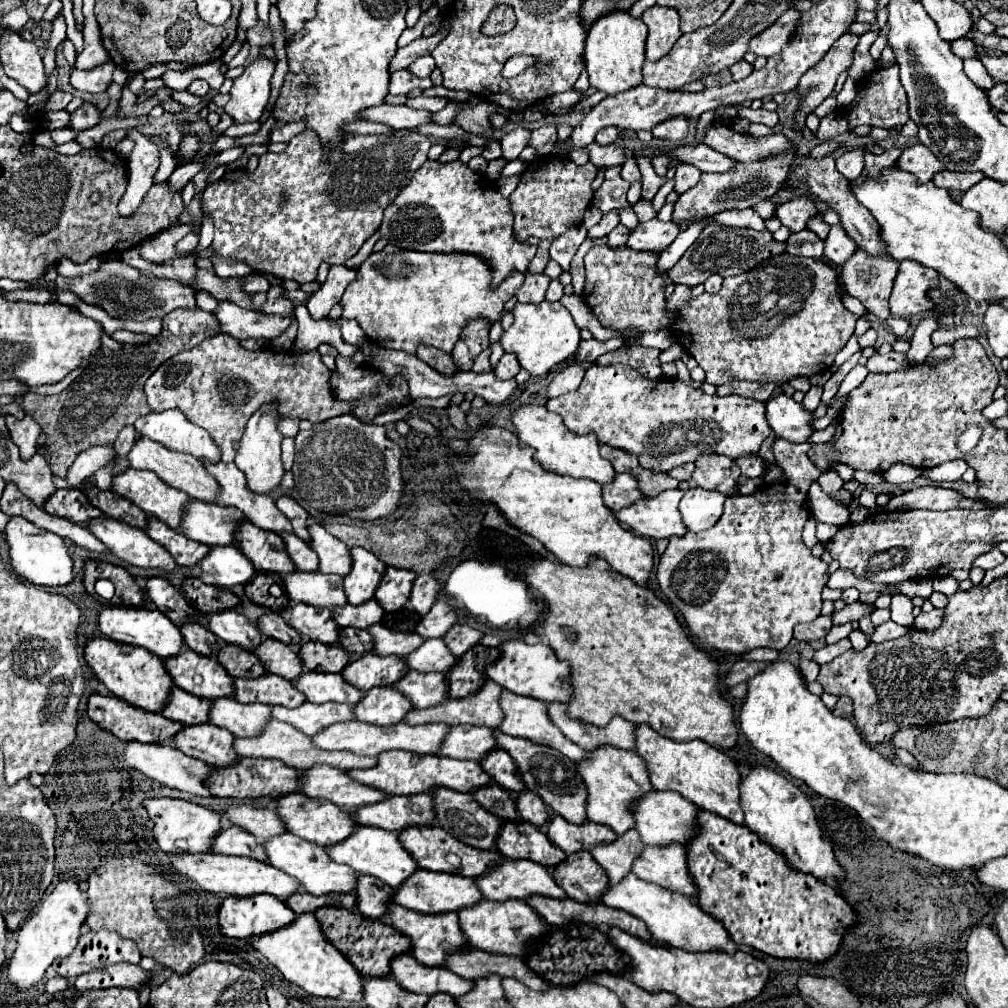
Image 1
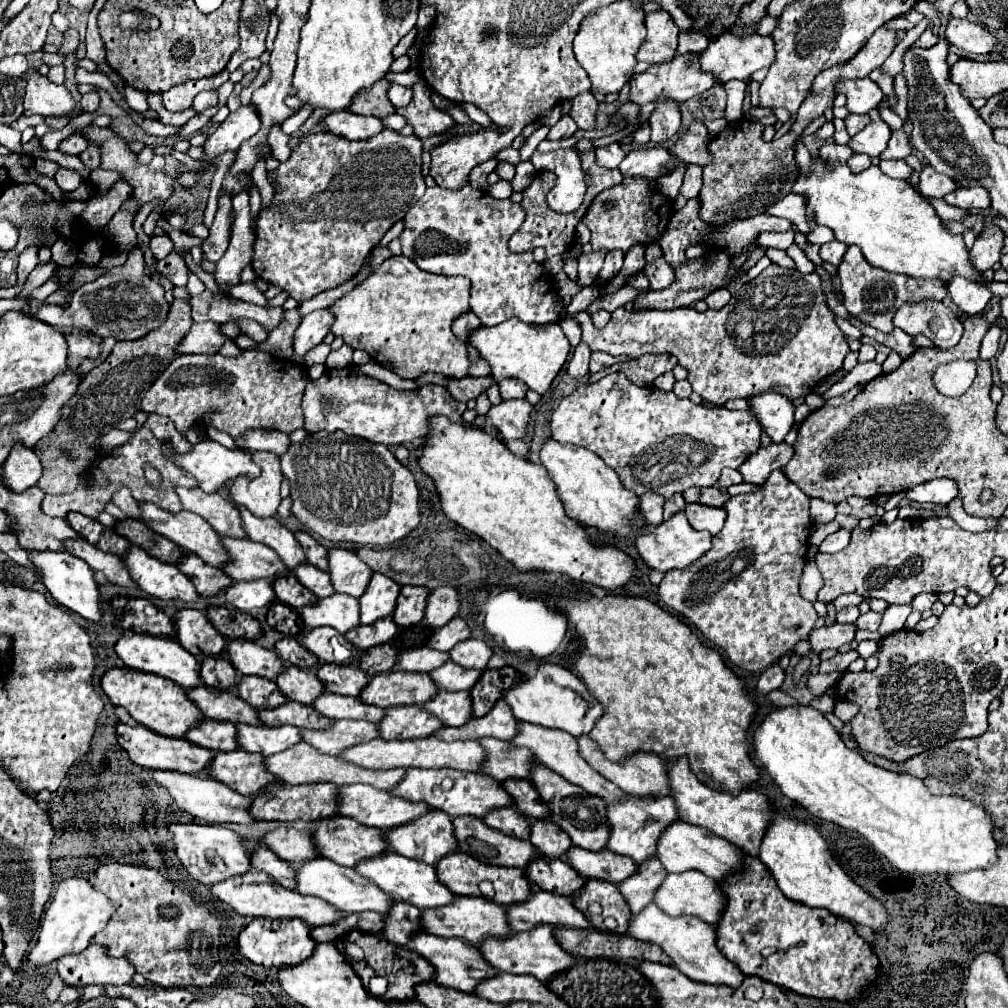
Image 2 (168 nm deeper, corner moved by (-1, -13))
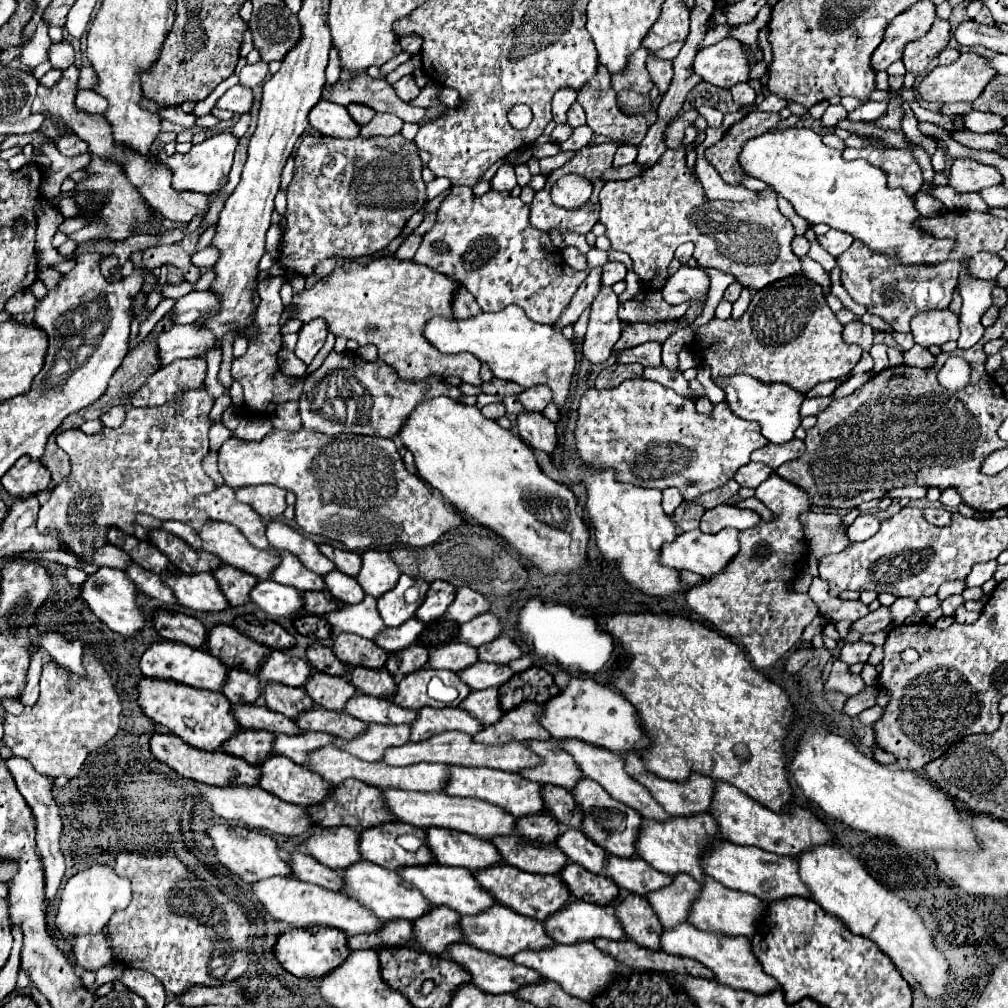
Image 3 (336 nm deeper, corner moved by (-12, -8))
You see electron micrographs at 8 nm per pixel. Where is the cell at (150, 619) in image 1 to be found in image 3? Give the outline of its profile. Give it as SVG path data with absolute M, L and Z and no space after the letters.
M156 641L152 643L140 659L140 669L144 677L152 677L152 679L172 679L178 683L186 683L190 687L196 689L208 689L208 691L220 691L226 679L226 665L220 663L220 659L208 655L208 651L204 649L194 649L188 647L184 643L176 643L176 641Z

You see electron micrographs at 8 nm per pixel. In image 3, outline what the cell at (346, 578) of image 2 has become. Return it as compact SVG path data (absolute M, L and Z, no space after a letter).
M368 549L362 553L362 567L356 575L356 581L360 583L364 593L380 597L388 589L392 589L392 585L396 585L398 577L400 571L390 561L390 555L386 551Z

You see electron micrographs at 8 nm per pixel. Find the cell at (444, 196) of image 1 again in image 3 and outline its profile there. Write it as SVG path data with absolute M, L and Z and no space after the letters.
M452 187L436 211L434 227L422 237L414 261L464 281L482 311L518 305L528 319L554 325L586 275L568 267L550 235L532 229L528 217L530 207L510 193L490 189L478 197L468 187Z

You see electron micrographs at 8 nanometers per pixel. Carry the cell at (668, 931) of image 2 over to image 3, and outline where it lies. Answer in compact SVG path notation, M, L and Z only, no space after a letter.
M682 921L682 923L662 931L660 945L666 953L680 953L684 957L692 957L692 959L700 961L702 965L712 969L714 979L722 985L728 985L734 989L744 989L744 991L750 991L756 995L770 993L772 989L778 987L778 983L762 971L762 965L756 961L756 957L750 949L748 937L730 937L730 935L722 935L722 933L712 933L712 931L706 933L706 931L696 929L692 923Z

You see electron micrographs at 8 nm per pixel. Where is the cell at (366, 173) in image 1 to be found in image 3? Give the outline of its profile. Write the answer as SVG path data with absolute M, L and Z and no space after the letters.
M400 133L392 135L392 137L354 137L354 139L336 139L336 137L328 137L328 135L306 135L296 151L296 171L294 171L294 179L288 187L288 207L286 207L286 229L284 229L284 237L282 237L282 245L280 245L280 257L278 263L284 271L292 271L300 277L308 277L314 273L314 267L322 261L322 259L332 259L332 257L362 257L362 255L370 255L374 251L384 249L392 239L396 239L402 231L402 227L406 225L406 221L422 209L424 201L426 201L426 183L422 179L422 159L420 159L420 149L416 145L416 141L408 141L404 139Z

